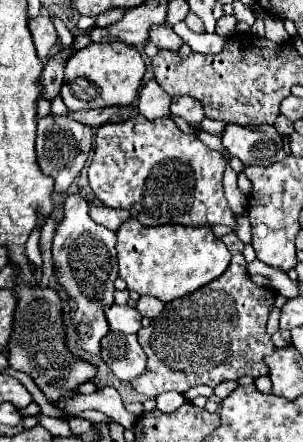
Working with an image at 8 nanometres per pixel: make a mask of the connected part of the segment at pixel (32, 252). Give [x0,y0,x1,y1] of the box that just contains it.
[25,225,43,273]

